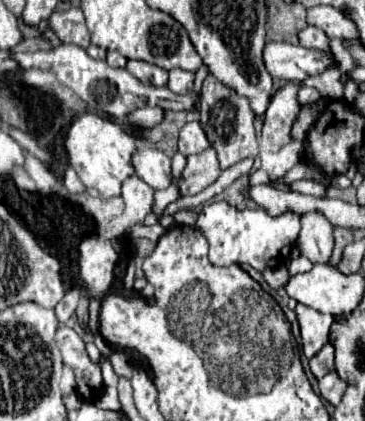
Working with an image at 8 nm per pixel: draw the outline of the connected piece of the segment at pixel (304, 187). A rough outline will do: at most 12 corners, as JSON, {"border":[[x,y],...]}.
{"border":[[293,181],[289,189],[313,195],[325,195],[325,185],[315,181]]}

